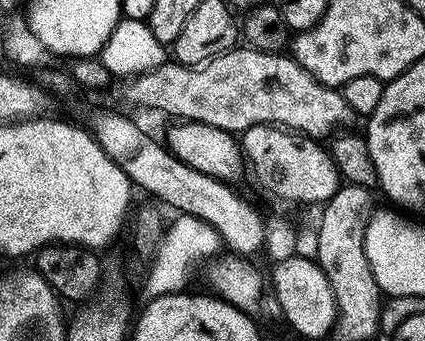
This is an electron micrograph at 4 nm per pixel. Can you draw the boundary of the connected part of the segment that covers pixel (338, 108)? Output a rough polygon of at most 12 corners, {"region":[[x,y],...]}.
{"region":[[292,55],[160,65],[129,105],[240,135],[329,139],[355,114]]}

